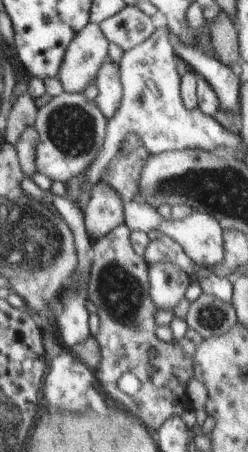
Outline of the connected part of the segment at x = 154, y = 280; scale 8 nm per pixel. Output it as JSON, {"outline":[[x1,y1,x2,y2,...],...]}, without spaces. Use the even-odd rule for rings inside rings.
{"outline":[[170,262,148,265,147,274,150,281,148,293,156,308,166,312,174,310,178,302,185,298,184,294,190,283,188,274]]}

